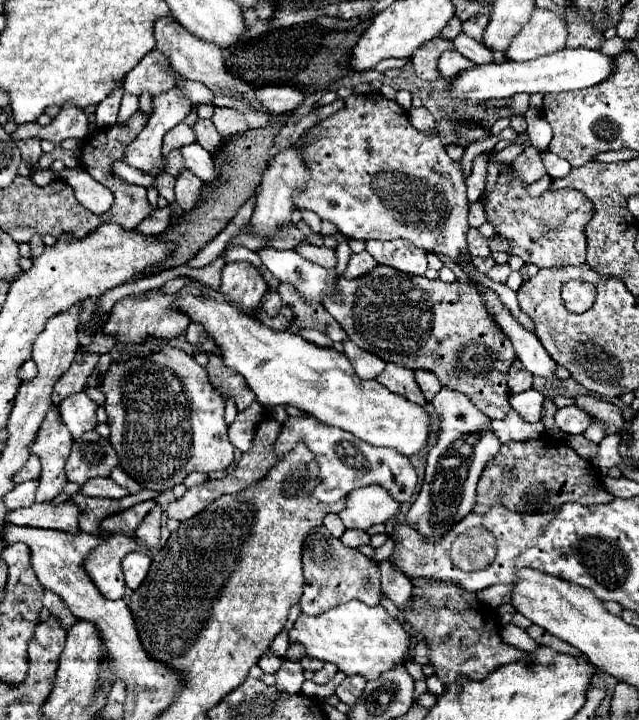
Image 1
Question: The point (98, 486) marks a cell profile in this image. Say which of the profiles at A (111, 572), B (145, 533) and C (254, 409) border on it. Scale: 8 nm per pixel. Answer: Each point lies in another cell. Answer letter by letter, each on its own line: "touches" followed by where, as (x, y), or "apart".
A: apart
B: apart
C: apart

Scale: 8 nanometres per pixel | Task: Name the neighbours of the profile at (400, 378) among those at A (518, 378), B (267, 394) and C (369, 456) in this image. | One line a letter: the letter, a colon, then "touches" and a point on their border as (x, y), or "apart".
A: apart
B: touches (397, 394)
C: apart

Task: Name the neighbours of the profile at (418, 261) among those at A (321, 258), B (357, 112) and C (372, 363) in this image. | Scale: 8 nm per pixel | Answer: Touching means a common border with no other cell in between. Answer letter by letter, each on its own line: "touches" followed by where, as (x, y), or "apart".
A: apart
B: touches (400, 238)
C: apart

